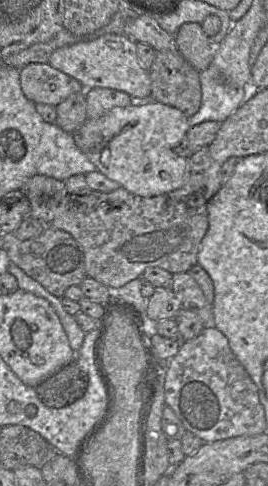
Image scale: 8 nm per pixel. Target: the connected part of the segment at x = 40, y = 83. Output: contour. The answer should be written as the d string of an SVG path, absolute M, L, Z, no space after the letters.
M29 63L19 70L19 75L23 94L33 103L57 106L70 95L86 90L78 80L49 63Z

